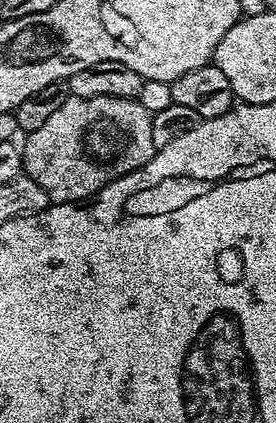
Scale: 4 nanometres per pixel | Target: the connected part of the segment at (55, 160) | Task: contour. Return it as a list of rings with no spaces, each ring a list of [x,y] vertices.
[[[67,97],[51,117],[47,117],[39,129],[24,136],[21,147],[21,162],[24,174],[29,175],[43,187],[53,203],[79,203],[93,198],[99,189],[111,181],[147,165],[158,147],[151,137],[153,117],[150,111],[143,109],[137,99],[123,97],[87,97],[74,99]]]

